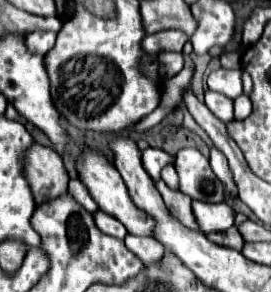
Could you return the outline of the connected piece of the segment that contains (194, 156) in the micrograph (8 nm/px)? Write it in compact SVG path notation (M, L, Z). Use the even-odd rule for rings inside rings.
M184 148L176 154L174 168L178 172L180 192L190 196L192 200L202 202L222 202L224 188L222 182L210 168L206 156L202 156L196 148Z

